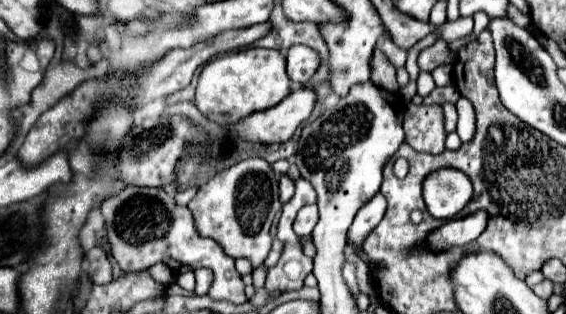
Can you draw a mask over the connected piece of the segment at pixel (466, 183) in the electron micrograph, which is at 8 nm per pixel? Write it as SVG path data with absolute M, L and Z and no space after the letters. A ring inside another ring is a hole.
M444 167L424 179L422 191L432 217L452 219L466 207L466 203L470 203L472 181L466 177L466 173Z

